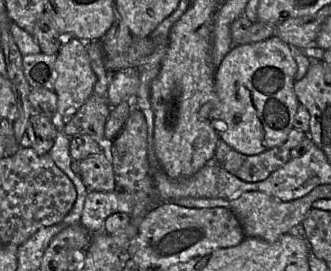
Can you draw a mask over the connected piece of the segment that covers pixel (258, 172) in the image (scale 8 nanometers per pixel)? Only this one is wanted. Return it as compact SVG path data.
M293 128L282 145L261 154L244 155L232 149L227 154L222 167L245 182L263 181L291 159L291 150L306 137L308 137L307 133Z

